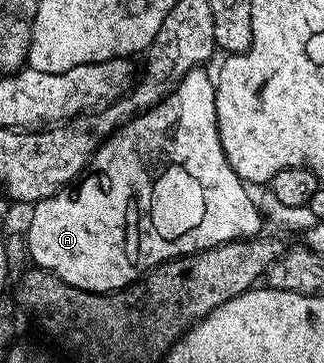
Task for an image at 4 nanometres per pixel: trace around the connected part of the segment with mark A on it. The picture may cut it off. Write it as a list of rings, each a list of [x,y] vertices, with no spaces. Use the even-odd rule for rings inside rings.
[[[199,68],[188,72],[180,80],[180,84],[175,90],[152,108],[142,111],[135,118],[130,119],[124,125],[119,126],[98,151],[90,158],[90,163],[82,171],[76,184],[64,186],[60,192],[56,192],[50,198],[37,203],[33,207],[34,215],[30,218],[30,227],[24,230],[24,250],[30,253],[30,258],[35,267],[39,270],[47,270],[55,274],[60,280],[72,284],[81,290],[91,290],[97,294],[107,294],[110,290],[123,290],[125,286],[131,286],[138,281],[140,272],[149,271],[161,262],[167,262],[169,258],[182,258],[186,254],[195,254],[201,250],[207,250],[213,246],[219,246],[225,242],[237,242],[239,240],[249,240],[259,233],[258,230],[264,223],[263,215],[260,213],[260,206],[254,203],[254,198],[249,194],[247,183],[228,164],[226,155],[227,147],[222,146],[222,134],[218,131],[220,119],[218,109],[214,103],[215,79],[209,69]]]

